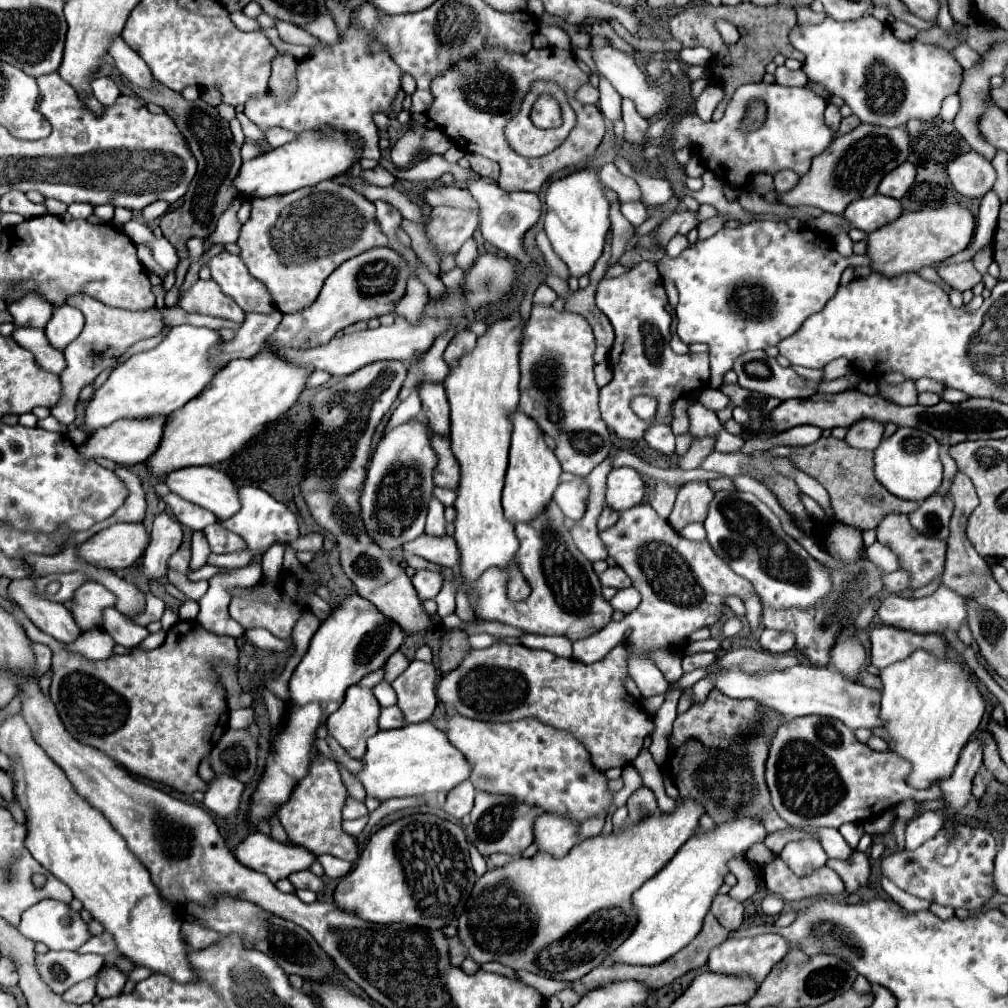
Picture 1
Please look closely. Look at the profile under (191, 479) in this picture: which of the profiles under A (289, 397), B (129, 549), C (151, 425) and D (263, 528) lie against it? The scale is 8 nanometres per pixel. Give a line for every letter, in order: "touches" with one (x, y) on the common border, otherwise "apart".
A: touches (188, 467)
B: apart
C: apart
D: touches (238, 509)

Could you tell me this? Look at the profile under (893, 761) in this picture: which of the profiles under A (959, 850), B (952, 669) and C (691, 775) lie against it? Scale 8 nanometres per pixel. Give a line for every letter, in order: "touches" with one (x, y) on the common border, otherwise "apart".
A: apart
B: touches (909, 772)
C: touches (769, 792)

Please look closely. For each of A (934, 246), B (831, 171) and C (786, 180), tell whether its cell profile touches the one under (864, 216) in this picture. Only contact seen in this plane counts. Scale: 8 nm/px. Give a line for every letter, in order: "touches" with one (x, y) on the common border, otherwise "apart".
A: touches (887, 224)
B: touches (855, 200)
C: apart

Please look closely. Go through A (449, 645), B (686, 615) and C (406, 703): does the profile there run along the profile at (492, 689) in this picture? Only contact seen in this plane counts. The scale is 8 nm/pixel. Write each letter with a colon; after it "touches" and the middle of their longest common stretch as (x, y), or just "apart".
A: touches (458, 665)
B: touches (607, 654)
C: touches (436, 689)

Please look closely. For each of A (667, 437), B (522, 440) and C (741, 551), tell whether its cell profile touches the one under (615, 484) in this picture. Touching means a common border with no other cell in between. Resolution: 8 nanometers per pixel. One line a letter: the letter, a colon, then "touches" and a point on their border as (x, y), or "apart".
A: apart
B: apart
C: apart

